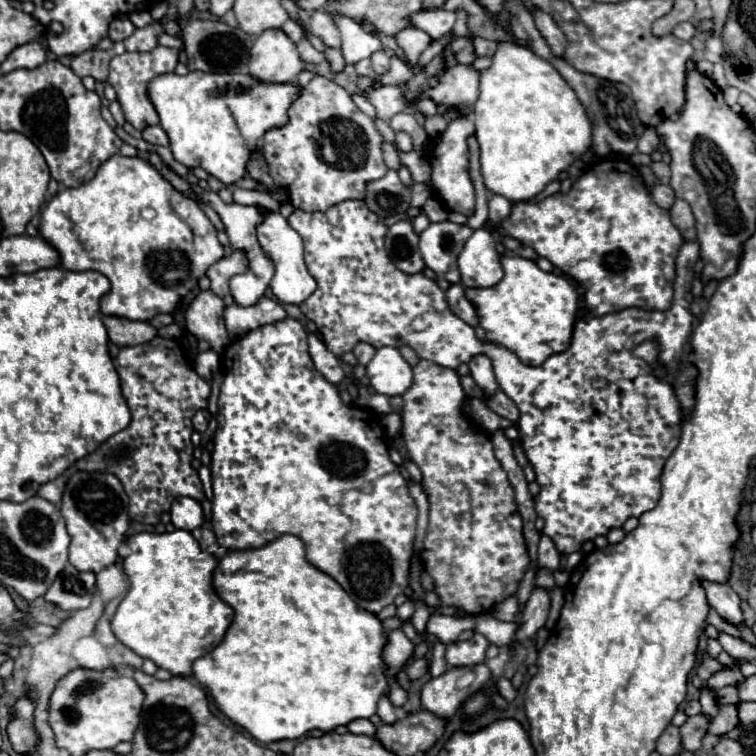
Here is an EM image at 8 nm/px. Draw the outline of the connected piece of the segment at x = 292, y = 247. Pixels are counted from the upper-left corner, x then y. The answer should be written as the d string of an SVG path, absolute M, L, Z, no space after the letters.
M272 213L264 219L262 225L258 225L258 241L260 241L262 249L270 255L270 259L274 261L274 267L276 267L276 273L270 281L270 289L276 295L276 299L280 303L290 303L290 305L300 305L302 301L306 301L314 293L316 281L306 269L300 235L288 225L288 221L280 213Z

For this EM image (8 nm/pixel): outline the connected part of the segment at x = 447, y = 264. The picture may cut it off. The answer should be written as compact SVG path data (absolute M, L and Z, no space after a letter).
M450 221L430 223L430 227L420 233L418 243L426 267L430 267L438 277L458 283L460 273L456 267L456 257L472 233L474 231L468 225L456 225Z

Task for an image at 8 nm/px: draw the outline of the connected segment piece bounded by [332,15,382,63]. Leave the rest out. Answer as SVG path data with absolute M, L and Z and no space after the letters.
M332 15L340 35L342 35L342 55L346 59L346 63L358 63L364 57L370 57L374 51L382 49L380 41L372 35L368 35L366 31L362 31L362 27L352 21L346 15Z

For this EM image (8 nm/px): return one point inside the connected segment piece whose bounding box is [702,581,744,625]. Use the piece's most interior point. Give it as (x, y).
(722, 597)

